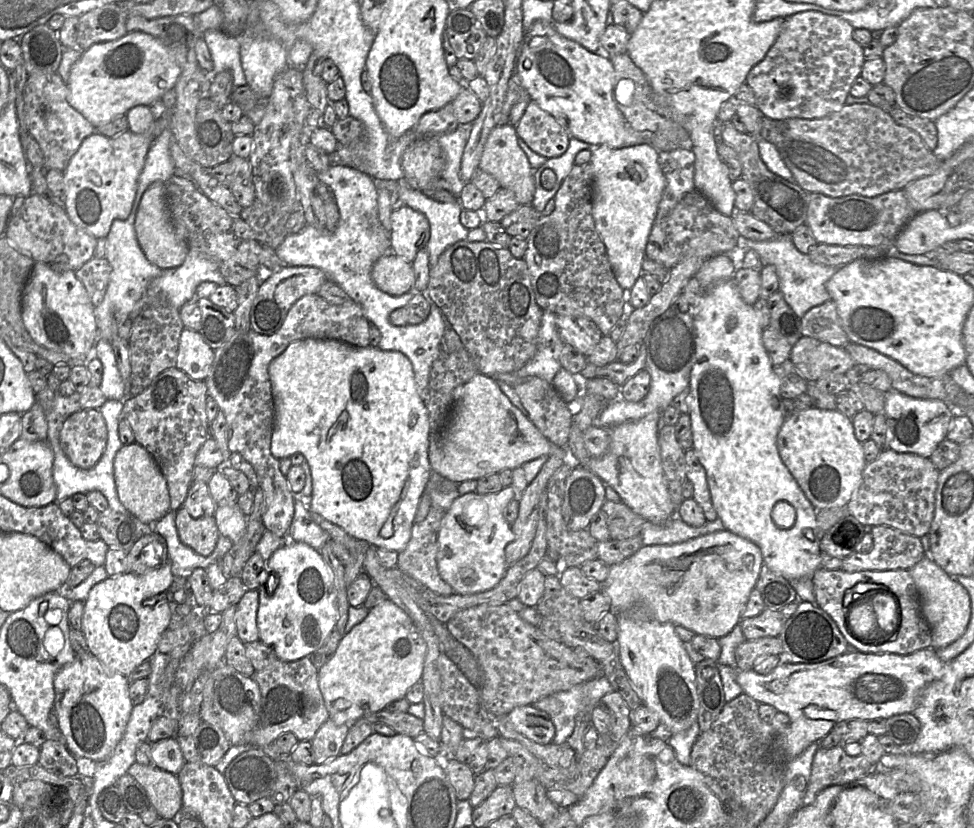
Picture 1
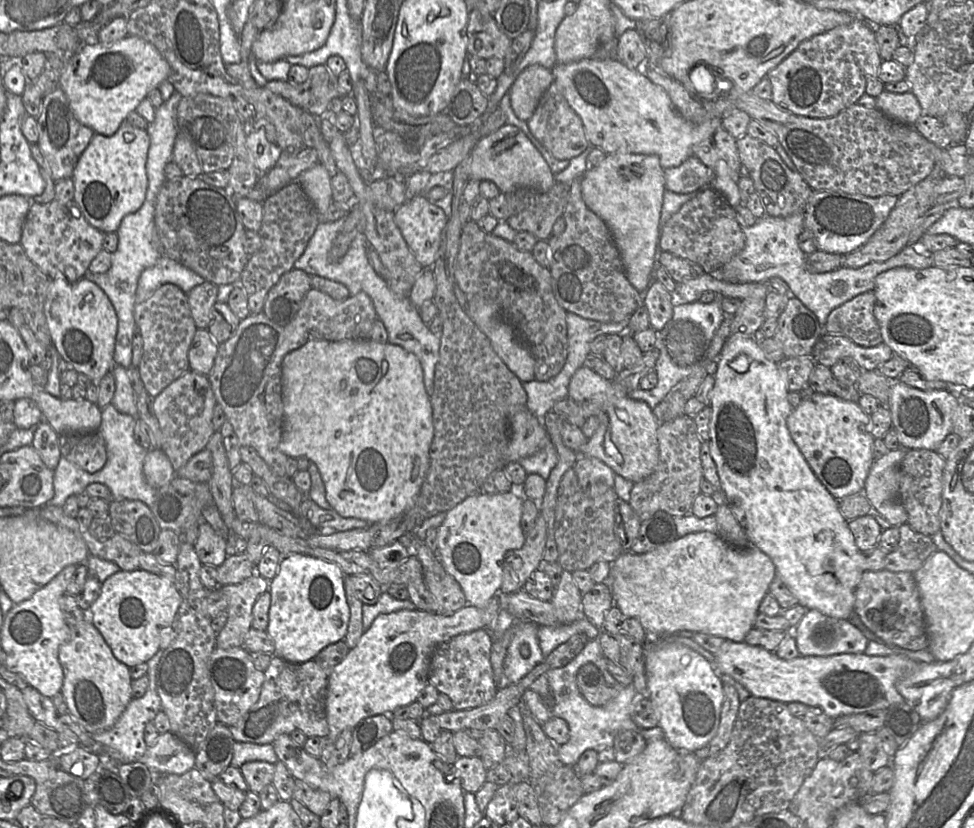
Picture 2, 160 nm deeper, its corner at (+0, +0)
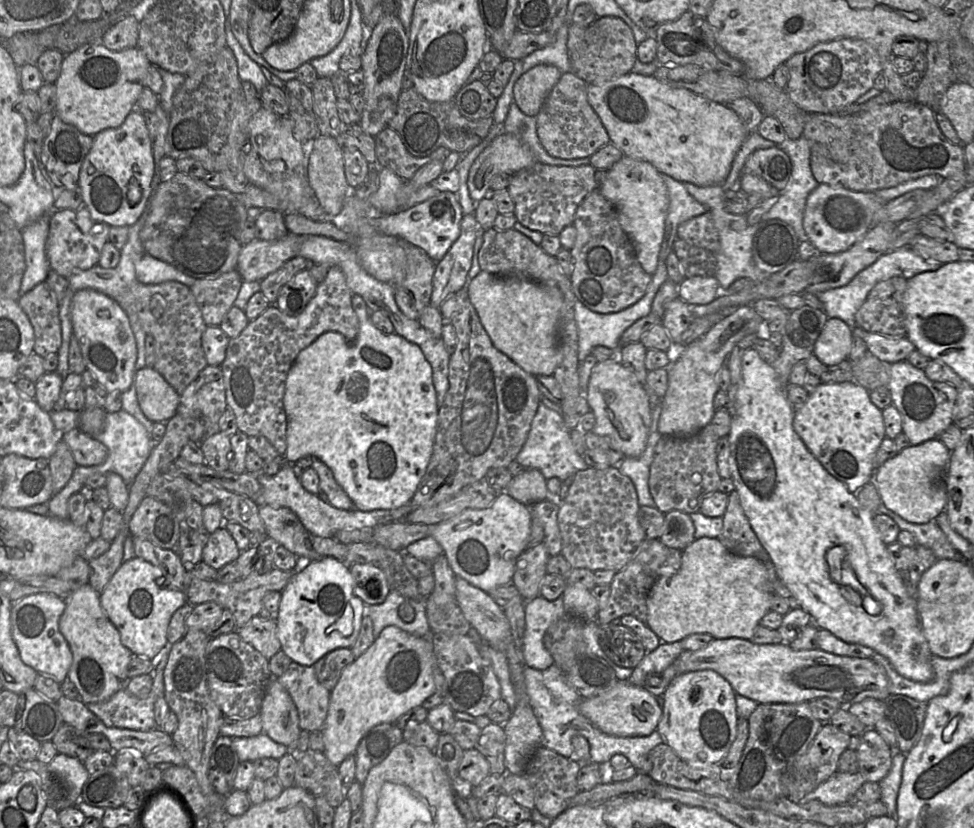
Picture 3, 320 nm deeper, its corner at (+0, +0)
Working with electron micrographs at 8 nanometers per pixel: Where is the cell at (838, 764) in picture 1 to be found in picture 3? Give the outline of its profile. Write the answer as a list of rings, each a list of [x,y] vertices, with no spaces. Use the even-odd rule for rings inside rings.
[[[838,770],[796,804],[803,804],[810,800],[828,806],[846,804],[865,782],[860,772],[847,773]]]

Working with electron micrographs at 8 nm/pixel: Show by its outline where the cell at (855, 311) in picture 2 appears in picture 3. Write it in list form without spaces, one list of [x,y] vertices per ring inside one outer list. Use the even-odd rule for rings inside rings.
[[[899,276],[878,282],[857,311],[856,325],[868,332],[906,336],[903,296],[907,283]]]

